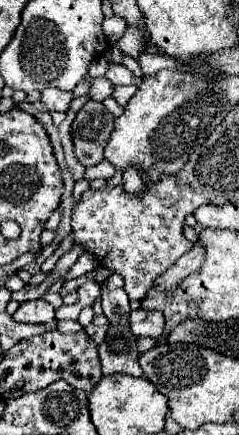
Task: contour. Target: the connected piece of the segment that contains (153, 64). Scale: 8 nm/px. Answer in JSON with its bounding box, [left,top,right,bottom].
[139,53,177,77]

